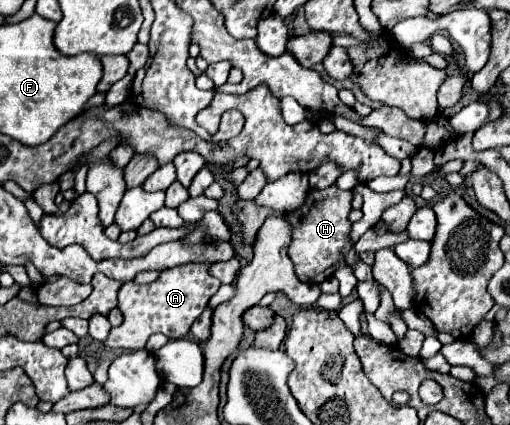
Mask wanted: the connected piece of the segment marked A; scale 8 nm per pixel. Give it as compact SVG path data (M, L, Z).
M190 263L174 269L164 269L154 283L138 285L128 281L118 293L118 309L124 315L120 327L112 327L108 339L102 343L104 349L144 349L146 341L154 333L164 333L168 339L186 337L190 325L208 307L210 297L218 291L220 281L208 273L208 263Z

